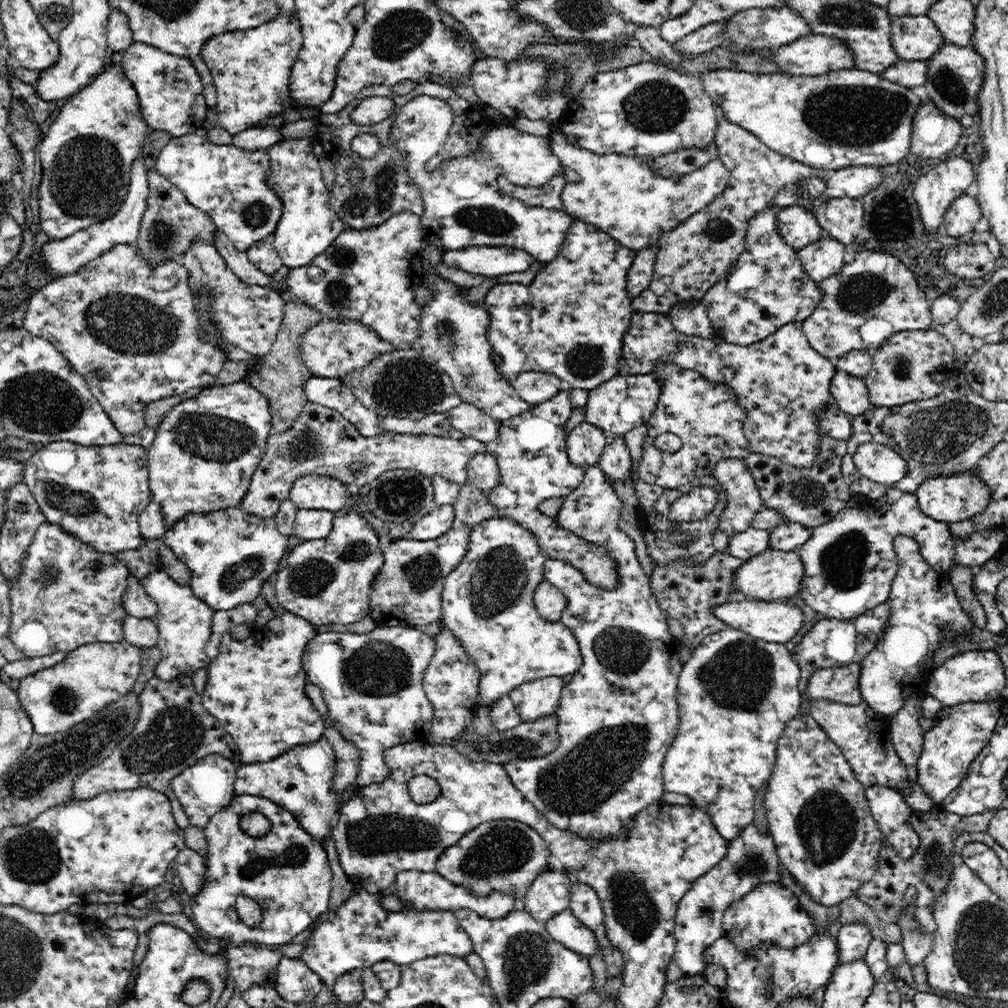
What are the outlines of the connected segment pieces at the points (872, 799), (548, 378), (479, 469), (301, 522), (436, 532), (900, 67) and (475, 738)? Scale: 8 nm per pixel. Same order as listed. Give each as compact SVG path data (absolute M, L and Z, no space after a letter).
M870 786L866 787L866 799L870 812L882 831L883 843L892 845L904 859L915 855L920 839L907 823L913 808L905 802L905 798L886 786Z
M538 371L517 374L517 377L510 383L520 398L533 405L554 398L566 387L556 375Z
M481 451L474 455L467 466L468 482L473 483L476 488L487 494L494 490L500 482L500 473L495 454L490 451Z
M298 509L295 534L304 540L326 538L333 527L334 513L330 510Z
M453 505L437 506L434 510L419 518L412 526L407 538L419 541L431 541L446 534L455 519Z
M899 59L896 64L892 64L890 68L886 68L879 74L880 77L884 77L890 82L921 91L928 76L928 62Z
M551 715L540 718L535 722L521 722L519 726L504 733L498 733L494 730L488 736L478 735L473 729L469 728L468 731L460 732L458 738L454 738L456 742L452 742L452 746L474 762L488 761L503 765L508 761L538 758L550 754L560 744L560 733L558 733L557 724L557 717Z

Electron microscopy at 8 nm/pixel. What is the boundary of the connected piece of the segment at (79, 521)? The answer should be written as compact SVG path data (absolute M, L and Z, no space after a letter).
M56 441L42 446L24 463L24 480L48 523L66 528L100 554L139 549L145 538L139 532L139 516L153 500L149 489L147 450L118 443L114 446L81 446Z

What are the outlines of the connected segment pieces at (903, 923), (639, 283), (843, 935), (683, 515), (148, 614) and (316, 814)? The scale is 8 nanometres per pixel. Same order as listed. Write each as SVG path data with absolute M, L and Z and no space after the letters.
M910 915L900 917L897 925L902 931L902 937L904 937L901 943L904 947L906 962L911 967L922 963L932 950L933 936L922 934L921 930L916 927L916 921L912 921Z
M652 245L636 253L626 278L626 290L631 299L638 297L650 286L655 269L656 251L657 246Z
M846 924L840 926L836 942L839 946L839 964L852 962L854 959L864 958L870 943L872 933L867 924Z
M694 486L689 487L670 508L670 519L674 522L694 522L702 520L714 510L718 502L717 487Z
M129 575L126 590L122 596L122 607L128 615L136 618L150 618L158 612L154 599L145 591L140 580Z
M322 737L316 742L295 746L268 762L241 764L235 772L234 793L256 795L279 803L286 810L290 810L298 819L299 825L308 834L318 838L325 847L331 827L343 806L339 794L333 790L335 764L333 746L327 738Z

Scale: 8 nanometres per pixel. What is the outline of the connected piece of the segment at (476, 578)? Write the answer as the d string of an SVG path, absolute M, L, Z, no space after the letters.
M494 517L471 528L471 541L464 560L446 576L443 586L441 623L452 631L464 652L472 658L480 672L477 706L490 705L509 695L522 684L545 677L564 677L576 674L584 664L578 638L559 620L544 620L535 608L533 594L545 579L543 566L547 558L540 553L540 545L532 533L516 524L510 517Z

